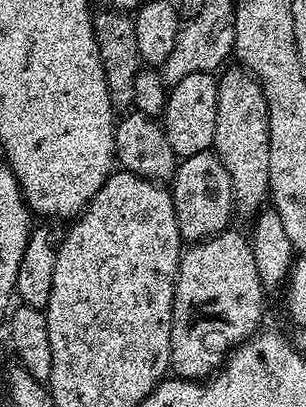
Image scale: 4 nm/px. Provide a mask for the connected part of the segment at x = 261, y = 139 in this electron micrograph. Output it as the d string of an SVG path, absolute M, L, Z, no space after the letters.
M243 68L235 69L225 69L216 84L218 116L214 124L212 150L222 160L226 172L230 172L235 213L252 216L270 198L270 116L266 96L256 79Z

